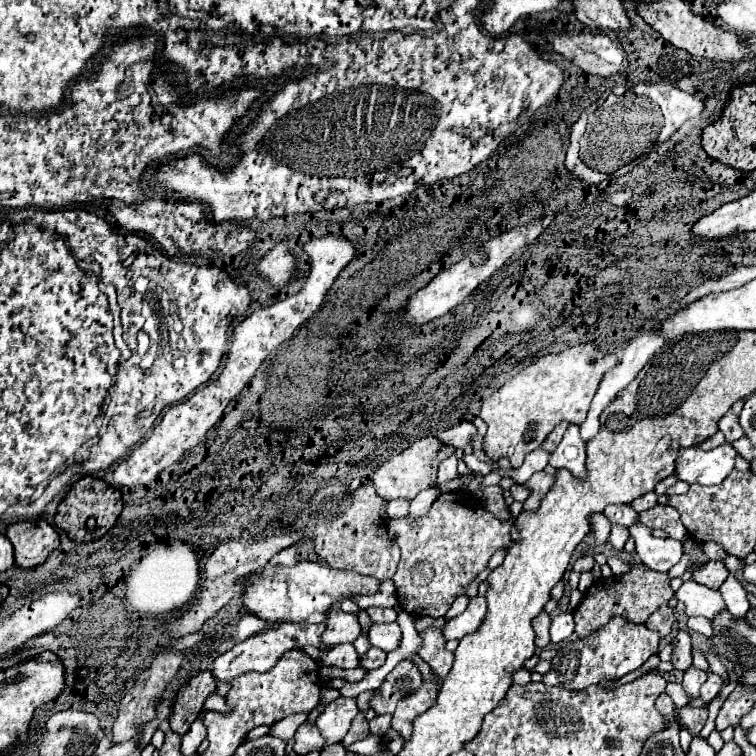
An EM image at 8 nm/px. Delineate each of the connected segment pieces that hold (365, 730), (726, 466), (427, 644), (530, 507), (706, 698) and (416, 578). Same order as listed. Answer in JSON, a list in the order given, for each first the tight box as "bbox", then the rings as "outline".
[{"bbox":[342,717,370,747],"outline":[[[354,717],[354,721],[352,721],[352,727],[350,727],[350,731],[348,731],[348,735],[342,739],[342,743],[348,747],[348,745],[352,745],[352,743],[356,743],[358,739],[364,739],[364,737],[368,737],[370,735],[370,727],[368,727],[368,721],[366,721],[366,717]]]},{"bbox":[676,443,736,485],"outline":[[[722,443],[716,449],[702,451],[698,447],[688,447],[678,453],[676,475],[686,483],[698,485],[718,485],[734,469],[736,449],[730,443]]]},{"bbox":[418,629,452,679],"outline":[[[426,629],[420,633],[424,639],[422,649],[418,651],[418,655],[432,667],[432,671],[442,679],[450,667],[452,667],[452,653],[444,649],[446,639],[442,637],[440,629]]]},{"bbox":[524,471,556,511],"outline":[[[544,471],[534,473],[532,479],[528,479],[528,481],[524,483],[524,487],[530,491],[528,499],[524,501],[524,509],[526,509],[526,511],[536,511],[536,509],[540,507],[540,501],[544,499],[544,495],[552,489],[552,483],[554,483],[554,481],[556,481],[554,475],[548,475],[548,473],[544,473]]]},{"bbox":[700,673,722,703],"outline":[[[708,673],[708,679],[706,679],[706,683],[702,685],[702,689],[700,689],[702,701],[704,701],[704,703],[710,703],[710,701],[716,697],[716,693],[720,691],[720,685],[722,685],[722,677],[716,675],[716,673]]]},{"bbox":[388,493,514,617],"outline":[[[442,493],[422,519],[412,519],[410,515],[392,519],[388,535],[402,551],[392,579],[404,611],[416,617],[442,617],[458,595],[466,595],[468,585],[488,567],[490,557],[514,543],[510,539],[512,523],[514,517],[498,519],[482,501],[466,501],[462,493]]]}]

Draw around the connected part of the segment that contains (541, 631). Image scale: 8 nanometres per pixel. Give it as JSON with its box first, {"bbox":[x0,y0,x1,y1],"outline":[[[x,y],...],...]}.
{"bbox":[532,611,552,649],"outline":[[[544,611],[532,621],[532,627],[536,631],[536,647],[538,649],[544,649],[550,643],[550,625],[552,625],[552,619]]]}

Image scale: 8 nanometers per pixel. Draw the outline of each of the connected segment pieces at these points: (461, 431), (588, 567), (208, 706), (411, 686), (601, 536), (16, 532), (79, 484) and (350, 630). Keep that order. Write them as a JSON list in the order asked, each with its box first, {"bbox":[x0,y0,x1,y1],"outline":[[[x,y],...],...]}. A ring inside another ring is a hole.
[{"bbox":[436,421,476,449],"outline":[[[464,421],[456,427],[450,427],[450,429],[444,429],[444,431],[438,431],[436,437],[448,445],[454,445],[454,447],[460,447],[464,449],[466,445],[472,443],[472,437],[476,435],[476,427],[470,423],[470,421]]]},{"bbox":[572,555,594,573],"outline":[[[584,555],[584,557],[578,557],[576,561],[574,561],[574,565],[572,565],[572,571],[576,571],[576,573],[588,573],[588,571],[592,571],[592,567],[594,567],[594,557],[592,555]]]},{"bbox":[203,693,230,711],"outline":[[[212,693],[212,695],[206,699],[203,709],[206,711],[230,711],[228,705],[226,705],[226,699],[220,697],[218,693]]]},{"bbox":[370,659,424,713],"outline":[[[404,659],[400,661],[384,679],[384,683],[380,685],[376,697],[370,701],[370,707],[378,713],[394,713],[396,705],[400,699],[408,697],[410,693],[418,691],[424,685],[424,679],[420,675],[420,669],[416,663]]]},{"bbox":[590,513,610,545],"outline":[[[594,513],[594,515],[590,517],[590,527],[592,527],[594,541],[596,541],[598,545],[608,543],[608,537],[610,537],[610,519],[608,519],[604,513]]]},{"bbox":[6,519,60,567],"outline":[[[44,519],[14,523],[8,527],[6,537],[14,545],[14,559],[18,567],[42,565],[60,545],[58,533]]]},{"bbox":[56,477,122,543],"outline":[[[84,477],[80,481],[76,481],[70,489],[70,493],[64,497],[64,501],[58,505],[58,513],[56,513],[56,525],[62,531],[68,531],[68,537],[76,543],[90,543],[94,539],[100,539],[102,535],[106,535],[118,521],[122,513],[122,493],[118,489],[114,489],[112,485],[108,485],[102,479],[94,479],[94,477]],[[94,517],[96,519],[96,531],[88,531],[86,519]]]},{"bbox":[324,609,362,645],"outline":[[[332,609],[332,613],[328,613],[324,643],[328,643],[328,645],[352,643],[360,637],[360,633],[362,633],[362,629],[358,623],[358,615],[350,615],[340,609]]]}]

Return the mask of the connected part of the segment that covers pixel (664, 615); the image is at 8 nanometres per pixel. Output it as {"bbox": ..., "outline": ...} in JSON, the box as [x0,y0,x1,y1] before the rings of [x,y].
{"bbox":[646,605,674,637],"outline":[[[662,605],[662,607],[654,613],[654,617],[650,617],[650,619],[646,621],[646,627],[648,627],[650,631],[660,633],[660,637],[668,637],[670,631],[672,631],[672,625],[674,625],[674,611],[672,611],[668,605]]]}

